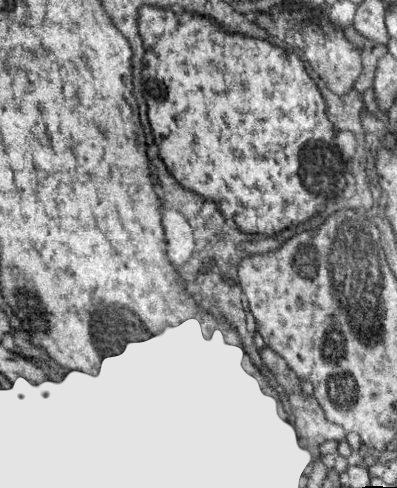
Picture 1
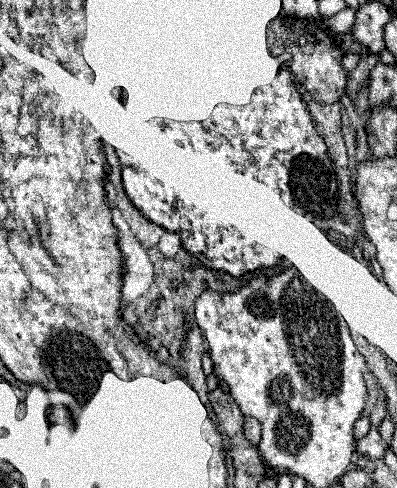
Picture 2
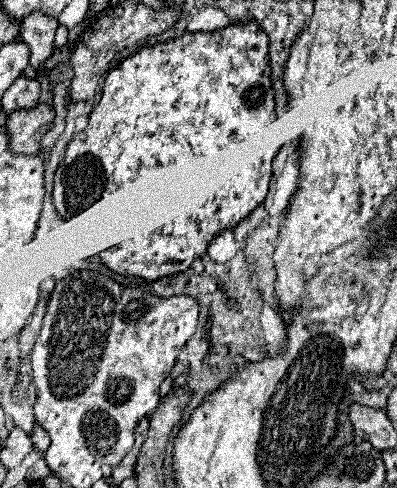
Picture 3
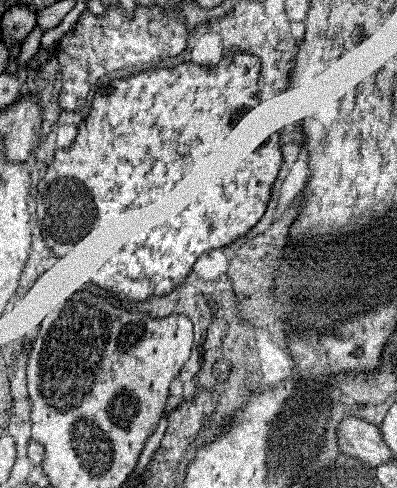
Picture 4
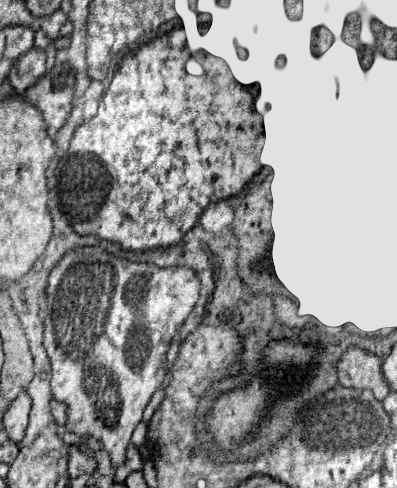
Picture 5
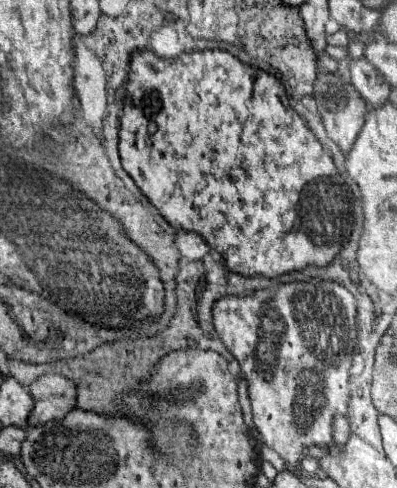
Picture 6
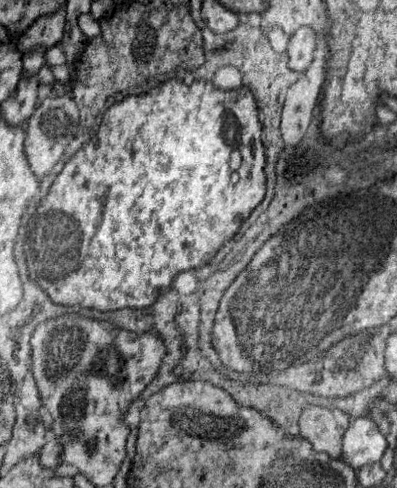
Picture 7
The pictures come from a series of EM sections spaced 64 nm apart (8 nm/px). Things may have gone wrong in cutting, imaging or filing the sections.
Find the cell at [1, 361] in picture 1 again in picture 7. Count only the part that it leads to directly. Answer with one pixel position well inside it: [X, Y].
[361, 445]

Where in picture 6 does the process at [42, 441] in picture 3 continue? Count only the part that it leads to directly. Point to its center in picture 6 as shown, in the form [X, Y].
[342, 428]

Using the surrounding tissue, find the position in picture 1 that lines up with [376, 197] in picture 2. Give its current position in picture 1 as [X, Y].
[396, 174]

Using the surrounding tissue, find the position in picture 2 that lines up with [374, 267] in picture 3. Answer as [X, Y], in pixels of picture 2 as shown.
[15, 271]

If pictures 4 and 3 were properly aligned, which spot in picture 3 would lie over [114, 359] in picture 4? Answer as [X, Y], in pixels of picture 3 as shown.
[118, 339]

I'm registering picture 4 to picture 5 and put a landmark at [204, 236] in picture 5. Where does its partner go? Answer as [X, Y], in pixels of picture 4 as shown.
[195, 287]

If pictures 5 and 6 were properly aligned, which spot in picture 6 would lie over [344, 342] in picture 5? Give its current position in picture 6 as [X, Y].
[62, 371]

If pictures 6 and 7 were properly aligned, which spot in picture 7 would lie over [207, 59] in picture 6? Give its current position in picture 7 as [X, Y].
[180, 91]

